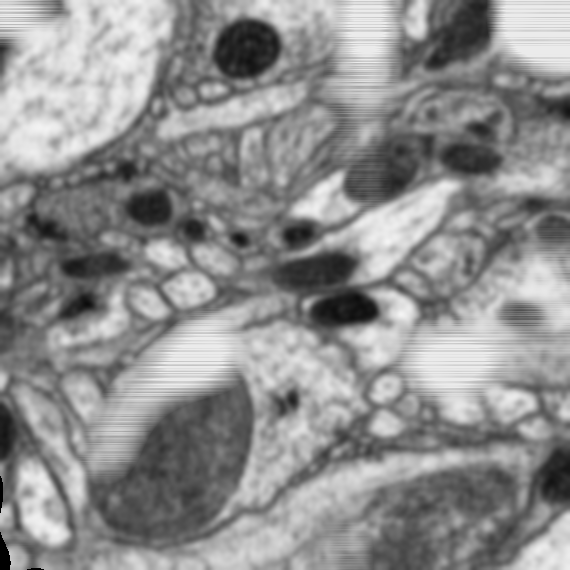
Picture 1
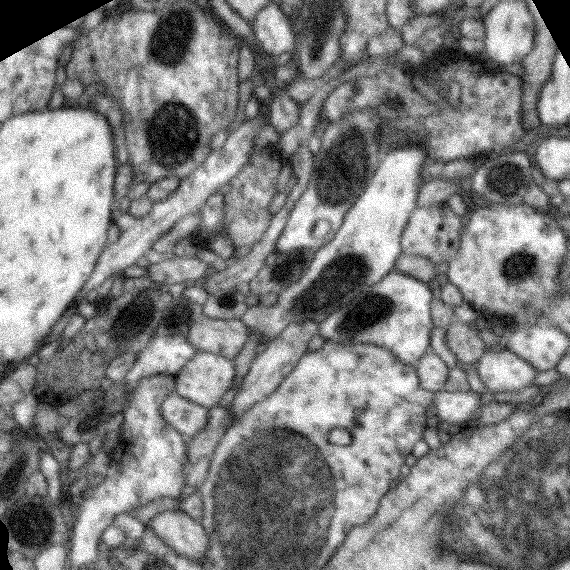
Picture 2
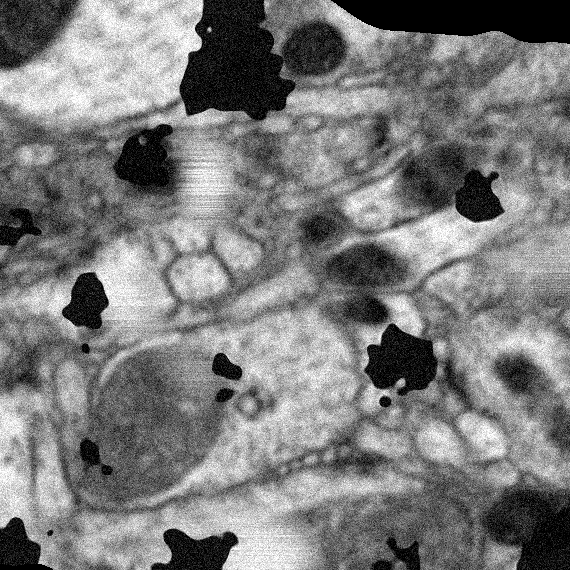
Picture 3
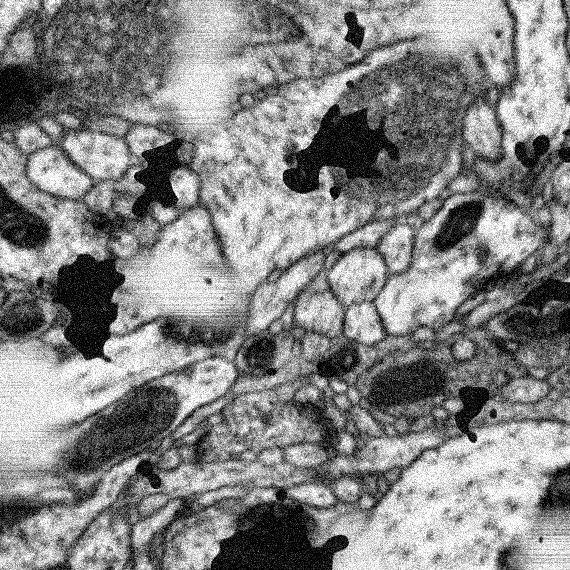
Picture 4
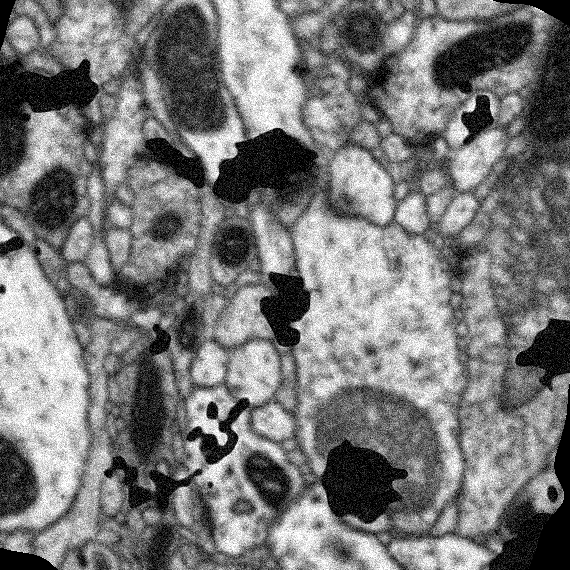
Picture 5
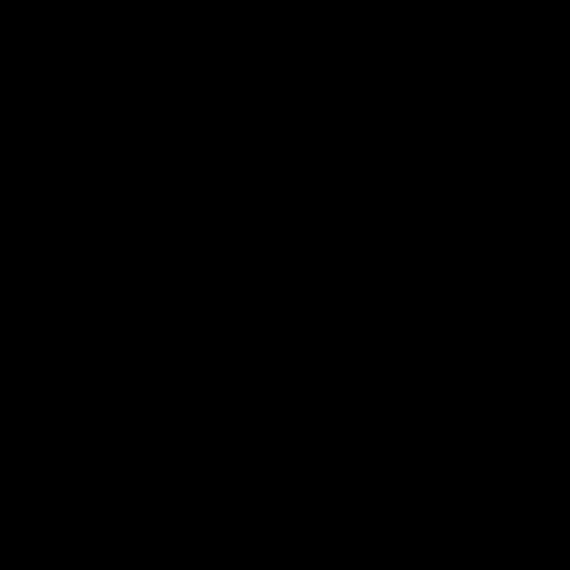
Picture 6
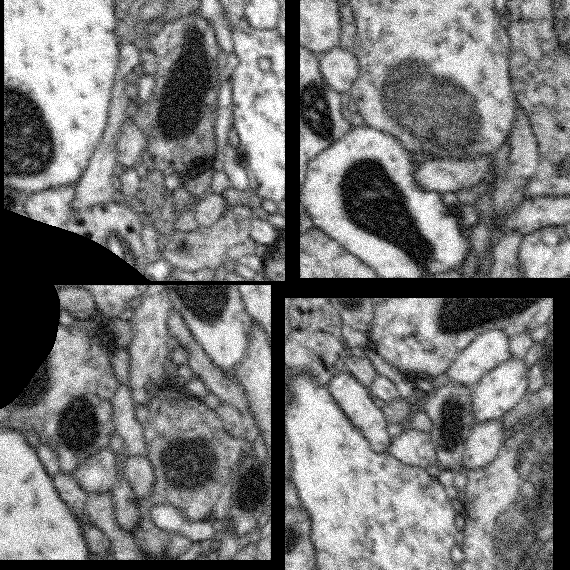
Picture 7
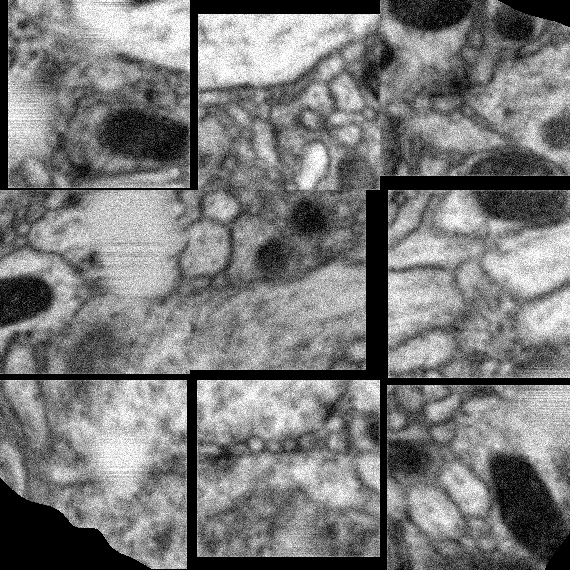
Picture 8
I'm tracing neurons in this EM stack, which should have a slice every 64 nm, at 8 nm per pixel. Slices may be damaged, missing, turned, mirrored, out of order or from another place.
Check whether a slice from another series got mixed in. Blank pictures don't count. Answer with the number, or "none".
none

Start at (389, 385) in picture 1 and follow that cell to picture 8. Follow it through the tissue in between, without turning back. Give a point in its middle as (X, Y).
(369, 385)

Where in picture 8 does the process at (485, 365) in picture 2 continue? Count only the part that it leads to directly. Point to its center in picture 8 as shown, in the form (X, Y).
(437, 516)

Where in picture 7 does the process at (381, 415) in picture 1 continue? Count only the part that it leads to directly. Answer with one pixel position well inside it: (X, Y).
(481, 446)

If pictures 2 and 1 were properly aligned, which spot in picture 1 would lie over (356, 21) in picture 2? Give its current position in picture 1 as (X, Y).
(495, 55)

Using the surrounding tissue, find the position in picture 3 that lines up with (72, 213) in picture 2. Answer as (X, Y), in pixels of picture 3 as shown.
(182, 47)

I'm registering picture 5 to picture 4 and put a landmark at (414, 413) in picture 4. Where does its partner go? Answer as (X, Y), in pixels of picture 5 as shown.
(123, 385)

